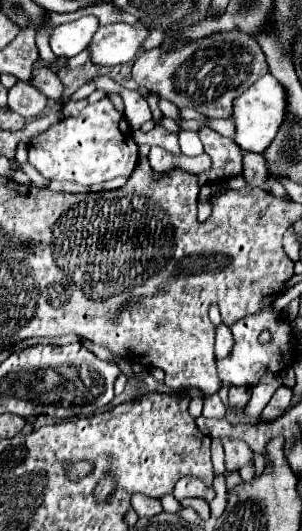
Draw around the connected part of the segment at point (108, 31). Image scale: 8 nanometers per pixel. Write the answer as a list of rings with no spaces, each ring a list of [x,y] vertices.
[[[123,22],[99,26],[89,44],[89,60],[95,66],[115,66],[133,62],[141,42],[147,36],[147,26],[129,26]]]

